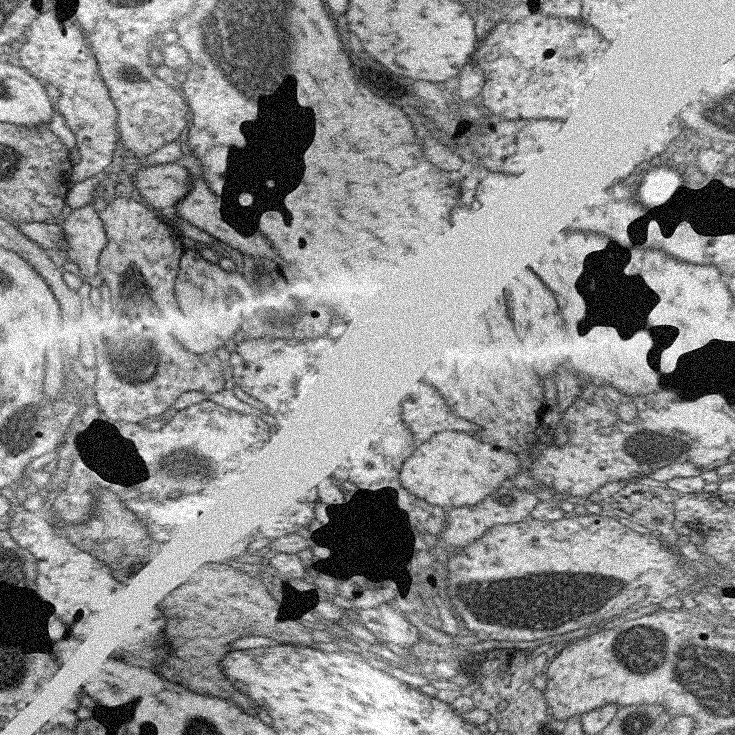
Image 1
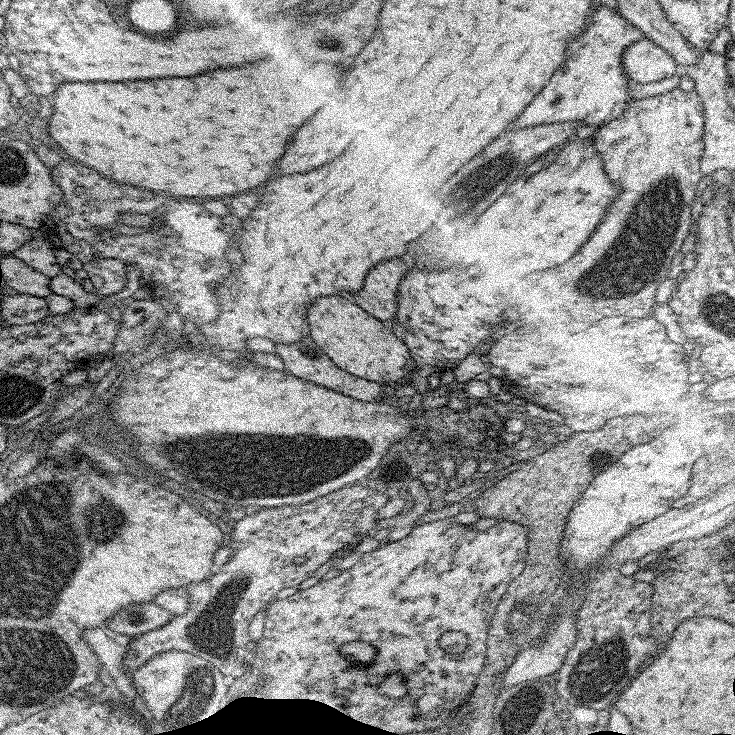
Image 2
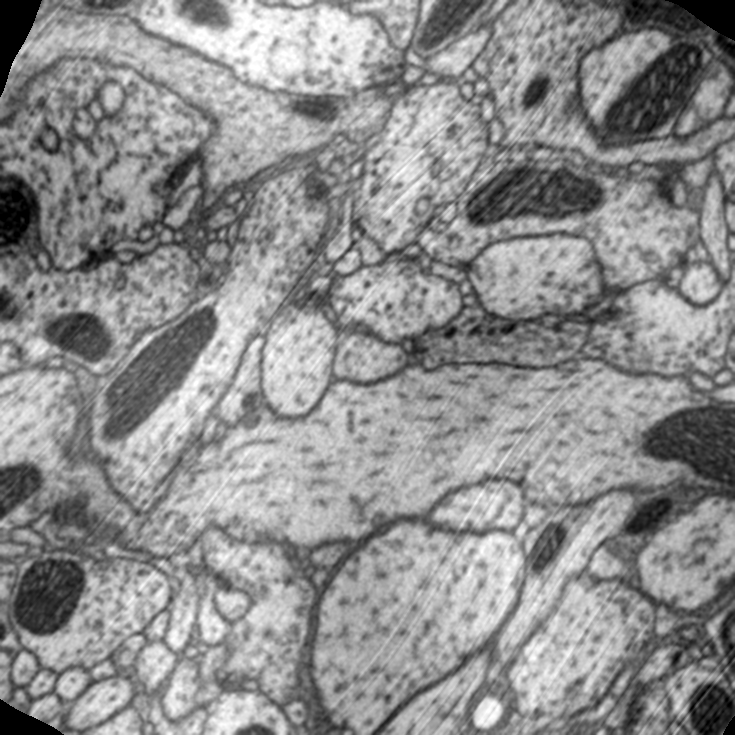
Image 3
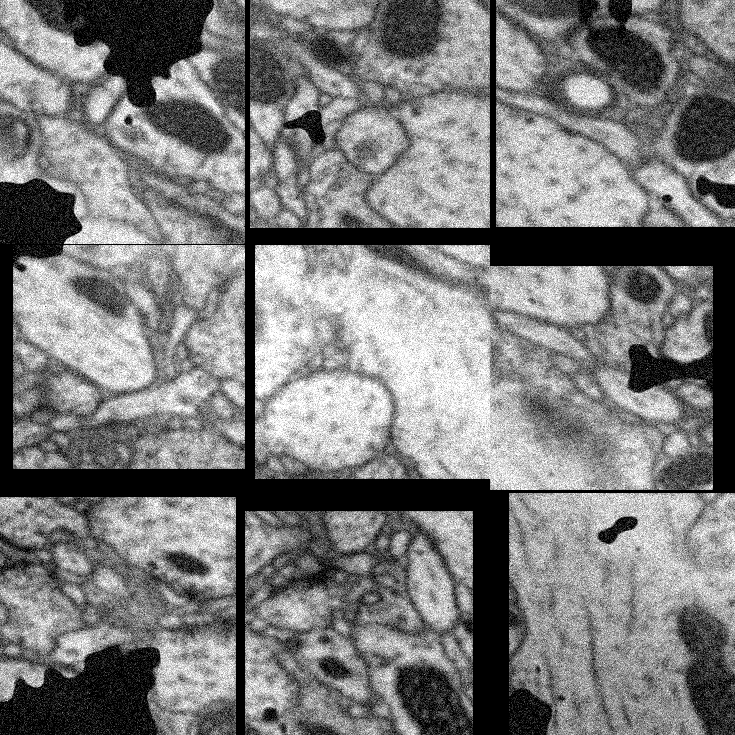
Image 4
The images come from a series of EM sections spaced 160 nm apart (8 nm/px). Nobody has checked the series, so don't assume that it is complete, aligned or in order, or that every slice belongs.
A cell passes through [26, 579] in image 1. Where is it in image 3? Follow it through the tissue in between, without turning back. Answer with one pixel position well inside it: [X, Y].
[456, 7]

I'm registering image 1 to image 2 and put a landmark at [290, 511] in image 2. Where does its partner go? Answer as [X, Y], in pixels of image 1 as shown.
[512, 650]

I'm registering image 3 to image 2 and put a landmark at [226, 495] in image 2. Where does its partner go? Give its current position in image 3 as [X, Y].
[99, 398]

